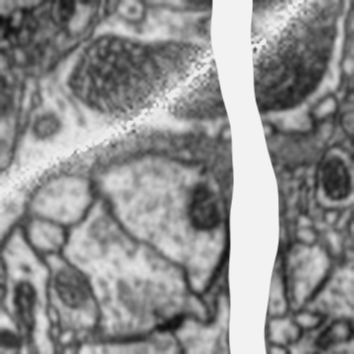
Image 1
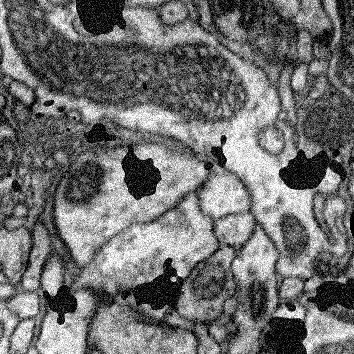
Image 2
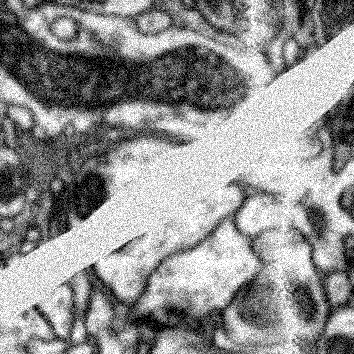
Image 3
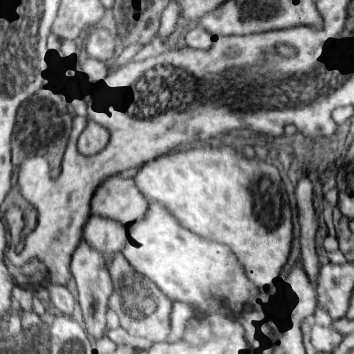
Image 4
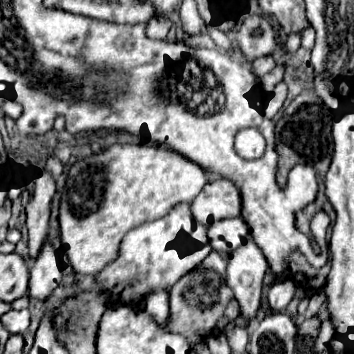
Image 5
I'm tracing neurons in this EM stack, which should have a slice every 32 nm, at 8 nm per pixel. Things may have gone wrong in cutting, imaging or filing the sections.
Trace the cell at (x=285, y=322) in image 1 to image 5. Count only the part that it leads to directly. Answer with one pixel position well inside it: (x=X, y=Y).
(x=16, y=321)

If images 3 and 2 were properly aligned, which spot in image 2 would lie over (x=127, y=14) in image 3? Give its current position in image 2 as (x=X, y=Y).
(x=151, y=5)

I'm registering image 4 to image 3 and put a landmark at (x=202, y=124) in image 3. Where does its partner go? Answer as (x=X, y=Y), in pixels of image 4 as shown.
(x=152, y=137)

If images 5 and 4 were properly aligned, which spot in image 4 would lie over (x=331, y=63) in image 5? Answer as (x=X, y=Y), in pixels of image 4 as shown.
(x=27, y=61)

